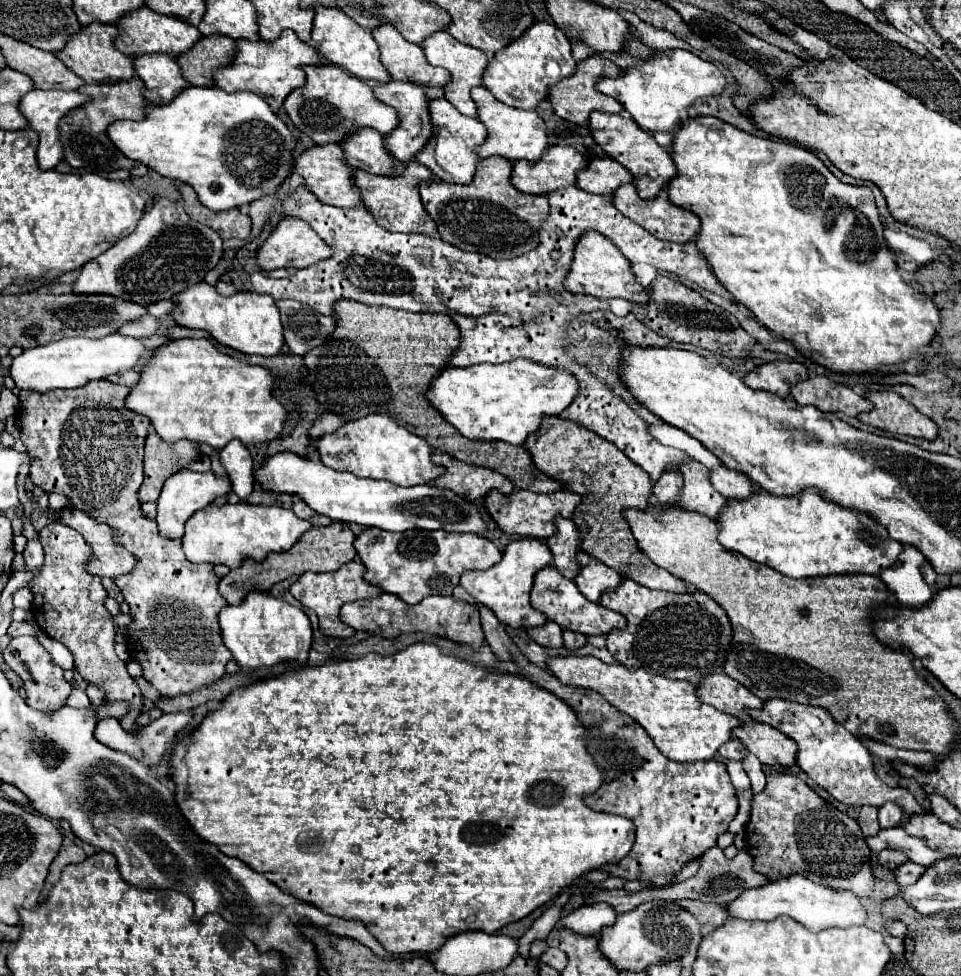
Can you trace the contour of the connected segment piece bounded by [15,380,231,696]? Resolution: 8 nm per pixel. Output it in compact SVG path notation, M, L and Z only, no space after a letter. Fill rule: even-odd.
M91 380L89 384L85 384L85 386L81 386L81 388L73 388L73 390L55 390L55 392L47 392L47 394L39 394L39 392L21 392L21 394L19 394L19 402L21 402L21 404L19 404L17 412L15 412L15 418L19 418L19 424L21 424L21 440L23 440L23 444L27 446L29 454L35 458L35 462L31 464L31 472L29 472L31 482L33 482L35 486L39 486L39 488L41 488L43 492L47 492L47 494L51 494L51 492L65 494L65 496L69 498L69 502L71 502L73 508L85 512L87 516L91 516L91 518L97 520L99 524L111 526L111 528L117 532L115 542L117 542L119 546L123 546L125 550L129 550L129 552L135 556L135 560L137 560L135 568L133 568L129 574L125 574L125 576L115 576L115 578L113 578L113 582L117 584L117 588L123 592L125 602L127 602L129 608L131 608L129 616L133 618L133 622L127 626L127 634L129 634L129 636L127 636L127 650L129 650L131 658L137 660L137 662L141 664L141 668L143 668L143 678L145 678L153 688L157 688L161 696L179 696L179 694L183 694L183 692L193 692L195 688L201 688L203 684L213 684L215 680L219 680L219 678L223 676L223 668L221 668L221 666L225 666L225 664L231 660L231 652L229 652L229 648L227 648L227 646L223 644L223 640L221 640L221 628L219 628L219 618L217 618L217 616L219 616L221 608L227 606L227 600L221 598L221 594L217 592L219 578L217 578L215 572L213 572L213 564L193 564L193 562L189 562L189 560L185 558L185 554L183 554L181 540L163 540L163 536L157 534L157 524L155 524L155 520L145 518L145 514L141 512L141 502L139 502L139 498L137 498L137 492L139 492L139 486L141 486L143 476L145 476L145 474L143 474L143 446L145 446L145 438L147 438L147 434L149 434L149 424L151 424L151 422L149 422L145 416L139 416L139 414L135 414L135 412L131 412L131 410L125 408L123 400L127 398L127 392L129 392L127 386L123 386L123 384L113 384L113 382L107 382L107 380Z

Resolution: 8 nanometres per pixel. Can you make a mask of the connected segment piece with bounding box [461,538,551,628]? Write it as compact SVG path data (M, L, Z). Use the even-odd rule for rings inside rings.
M519 538L513 540L505 550L499 564L495 564L491 570L469 570L461 576L461 586L483 606L493 610L493 614L499 618L501 624L507 624L511 628L533 628L543 626L547 618L531 608L529 604L529 592L533 588L535 574L549 566L551 562L551 550L545 542L537 538Z

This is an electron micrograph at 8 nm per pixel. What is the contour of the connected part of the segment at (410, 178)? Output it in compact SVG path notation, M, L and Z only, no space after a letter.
M409 160L407 166L403 168L403 172L401 174L397 172L395 176L393 174L375 176L375 174L369 174L363 170L353 172L353 182L361 190L363 204L373 214L373 218L379 226L383 226L389 232L421 232L421 234L433 236L437 232L435 222L425 212L419 190L417 190L421 180L431 180L431 170L423 164L419 164L417 160Z

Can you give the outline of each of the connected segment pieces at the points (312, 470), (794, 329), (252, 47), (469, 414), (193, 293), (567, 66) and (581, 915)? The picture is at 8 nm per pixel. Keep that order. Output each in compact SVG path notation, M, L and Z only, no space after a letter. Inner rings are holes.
M293 452L273 454L265 464L253 470L255 482L275 494L295 494L311 510L329 516L335 522L355 522L361 526L375 526L387 532L403 532L411 528L421 530L447 530L447 532L471 532L483 534L485 522L479 516L477 506L465 498L441 490L429 484L403 488L387 480L357 478L349 472L337 472L321 462L313 462Z
M695 116L695 118L685 120L673 132L673 144L671 144L669 154L673 158L673 164L677 166L675 178L669 180L669 184L665 186L669 200L673 204L677 204L679 208L685 208L685 210L691 210L693 214L697 214L697 218L701 222L701 230L695 236L695 244L697 244L699 252L709 262L717 280L733 294L733 298L739 304L743 304L747 310L751 310L755 314L755 318L767 330L771 330L779 338L793 342L793 346L805 358L809 358L825 368L831 368L835 372L871 372L871 370L891 372L891 366L895 366L895 362L899 362L899 360L909 360L909 358L925 360L925 354L921 354L921 352L925 346L931 344L931 340L937 332L939 312L937 312L931 298L923 296L923 292L919 292L911 284L905 284L903 278L899 276L893 252L885 246L883 224L879 220L879 212L873 202L875 198L869 188L865 188L865 186L855 188L855 186L843 184L841 180L837 180L829 172L829 168L811 150L807 150L799 144L759 138L759 136L743 132L743 130L739 130L719 118L713 118L713 116Z
M283 30L281 36L277 40L271 40L271 42L235 40L233 62L215 70L213 82L215 82L215 86L219 86L227 92L237 92L237 90L255 92L273 108L273 112L279 112L287 94L305 84L303 66L307 66L307 64L319 66L319 58L321 56L315 54L311 46L301 42L295 36L295 32L291 32L291 30Z
M511 360L507 364L479 364L469 368L445 368L427 390L427 400L439 410L455 430L471 440L501 440L521 446L533 434L545 414L561 414L577 396L577 380L557 368L543 368L529 360Z
M199 282L191 288L185 288L171 298L175 304L171 318L185 328L207 330L219 344L245 354L275 356L283 346L283 326L275 300L267 294L257 292L237 292L235 296L221 296L215 286Z
M535 22L519 40L507 48L493 54L491 62L483 72L483 86L503 104L523 110L535 110L541 100L547 98L549 86L571 76L577 68L577 62L571 56L571 44L567 36L547 22Z
M595 902L589 906L577 908L569 916L563 916L559 920L559 926L565 926L583 936L591 936L591 934L599 932L601 928L611 926L613 922L615 922L615 910L609 904Z

